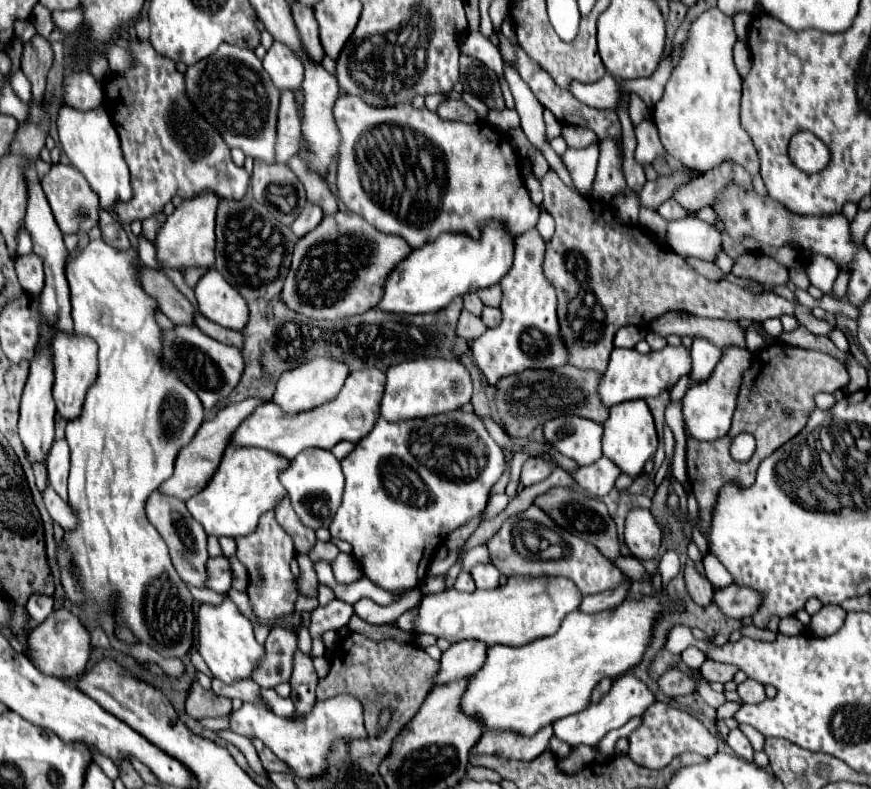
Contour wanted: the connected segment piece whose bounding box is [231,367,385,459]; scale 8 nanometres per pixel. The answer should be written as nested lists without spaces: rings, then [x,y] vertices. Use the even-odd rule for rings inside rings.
[[[361,369],[351,371],[343,389],[339,395],[319,407],[313,407],[309,411],[301,411],[295,415],[285,413],[279,405],[273,401],[257,407],[257,411],[245,419],[245,423],[239,425],[237,433],[233,435],[231,445],[241,447],[261,447],[275,453],[281,453],[287,459],[293,459],[303,449],[317,447],[317,449],[331,449],[339,441],[351,441],[357,443],[363,439],[379,419],[379,405],[385,391],[385,373],[379,369]]]

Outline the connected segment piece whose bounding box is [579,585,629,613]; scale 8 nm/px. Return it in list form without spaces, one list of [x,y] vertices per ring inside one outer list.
[[[619,585],[619,587],[609,589],[609,591],[587,595],[587,597],[583,597],[583,603],[579,609],[583,613],[599,613],[605,609],[613,609],[615,605],[619,605],[625,599],[627,591],[629,591],[629,585]]]

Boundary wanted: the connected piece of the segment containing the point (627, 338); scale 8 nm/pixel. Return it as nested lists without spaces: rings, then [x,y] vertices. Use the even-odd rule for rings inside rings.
[[[627,325],[625,329],[617,331],[617,337],[615,337],[613,345],[615,345],[617,349],[633,349],[643,337],[645,337],[645,331],[637,329],[637,327],[633,327],[633,325]]]

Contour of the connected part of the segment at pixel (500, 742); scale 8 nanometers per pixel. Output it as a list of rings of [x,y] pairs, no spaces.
[[[547,725],[545,729],[537,731],[533,737],[525,737],[513,731],[485,729],[479,743],[473,747],[473,753],[531,761],[533,757],[549,749],[551,735],[553,735],[553,725]]]

